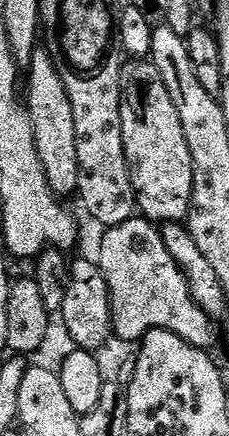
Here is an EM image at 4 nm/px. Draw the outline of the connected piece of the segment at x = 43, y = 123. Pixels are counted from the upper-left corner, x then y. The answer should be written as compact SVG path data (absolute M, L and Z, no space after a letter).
M42 52L35 53L34 60L28 67L28 73L30 73L30 102L28 98L28 109L30 118L34 121L34 139L36 140L38 154L41 156L46 169L50 186L53 187L55 194L59 196L70 193L73 195L78 188L78 173L80 172L78 152L76 150L76 116L72 110L72 100L66 91L66 84L58 74L55 59L50 58L45 58Z

